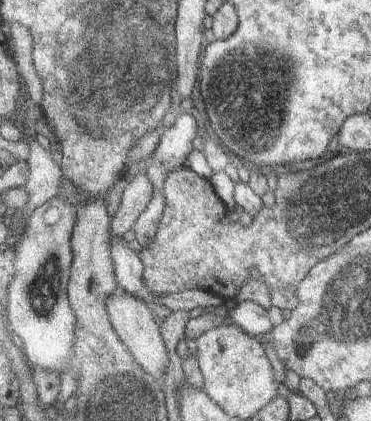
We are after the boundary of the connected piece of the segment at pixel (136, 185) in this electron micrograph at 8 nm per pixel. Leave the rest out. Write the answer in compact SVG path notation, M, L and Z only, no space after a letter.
M138 172L130 180L122 194L119 210L111 222L111 234L113 238L120 237L123 239L128 230L133 230L140 215L148 208L150 202L152 202L154 192L154 186L152 186L152 182L150 182L150 178L146 176L145 172Z

